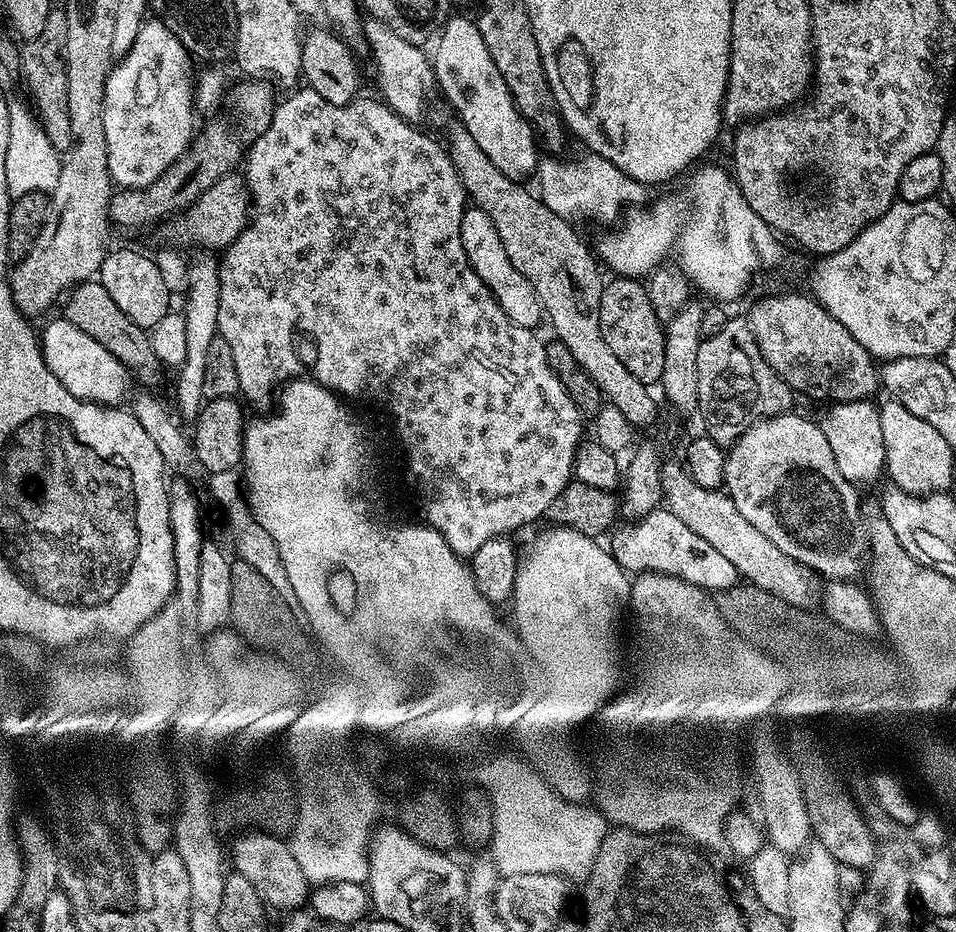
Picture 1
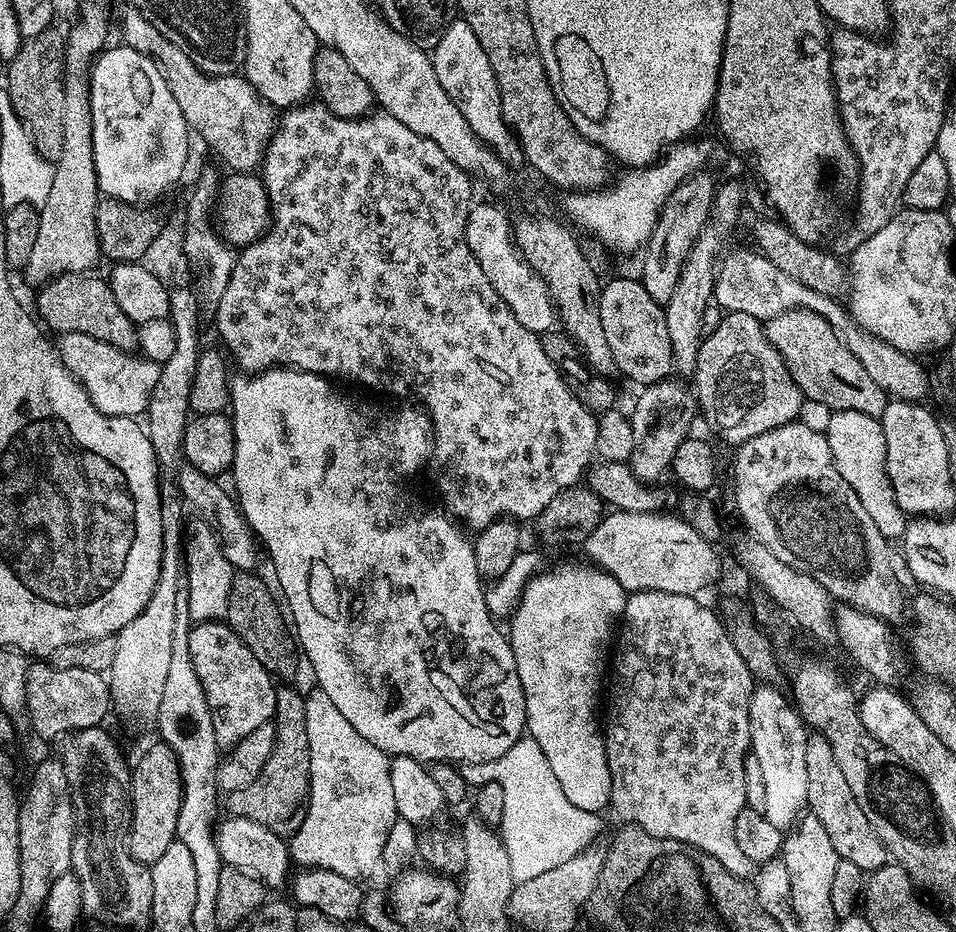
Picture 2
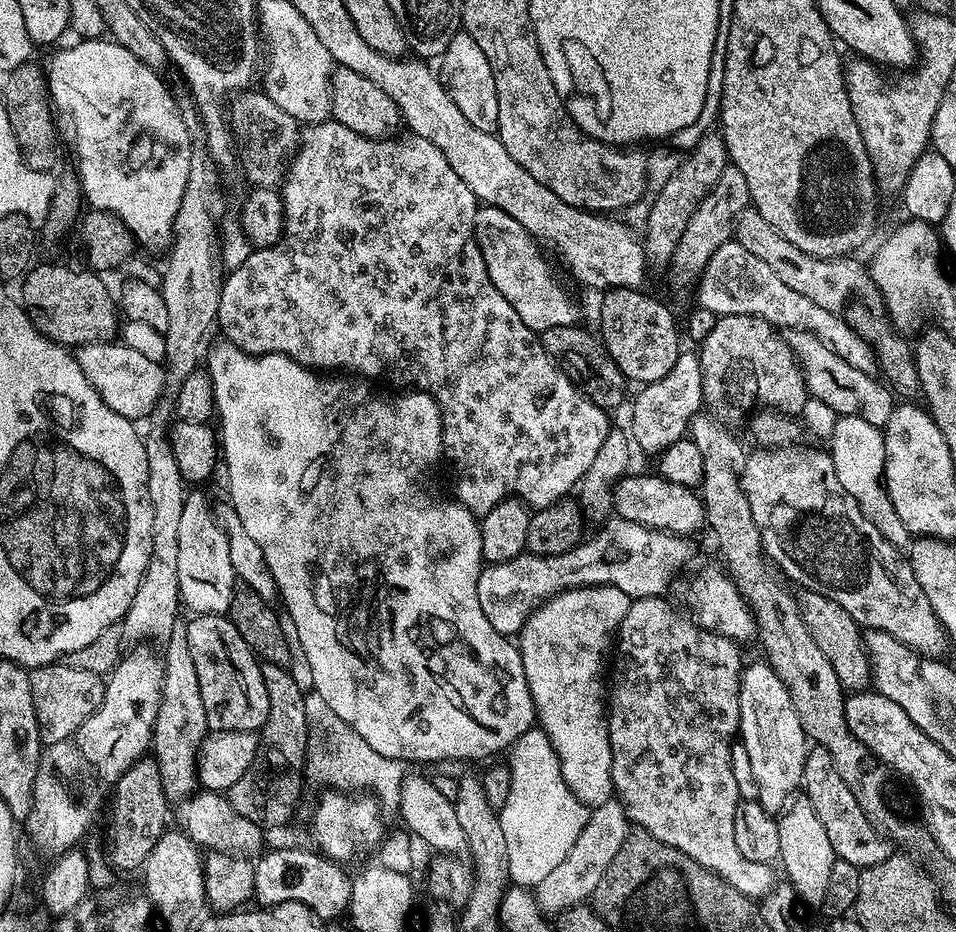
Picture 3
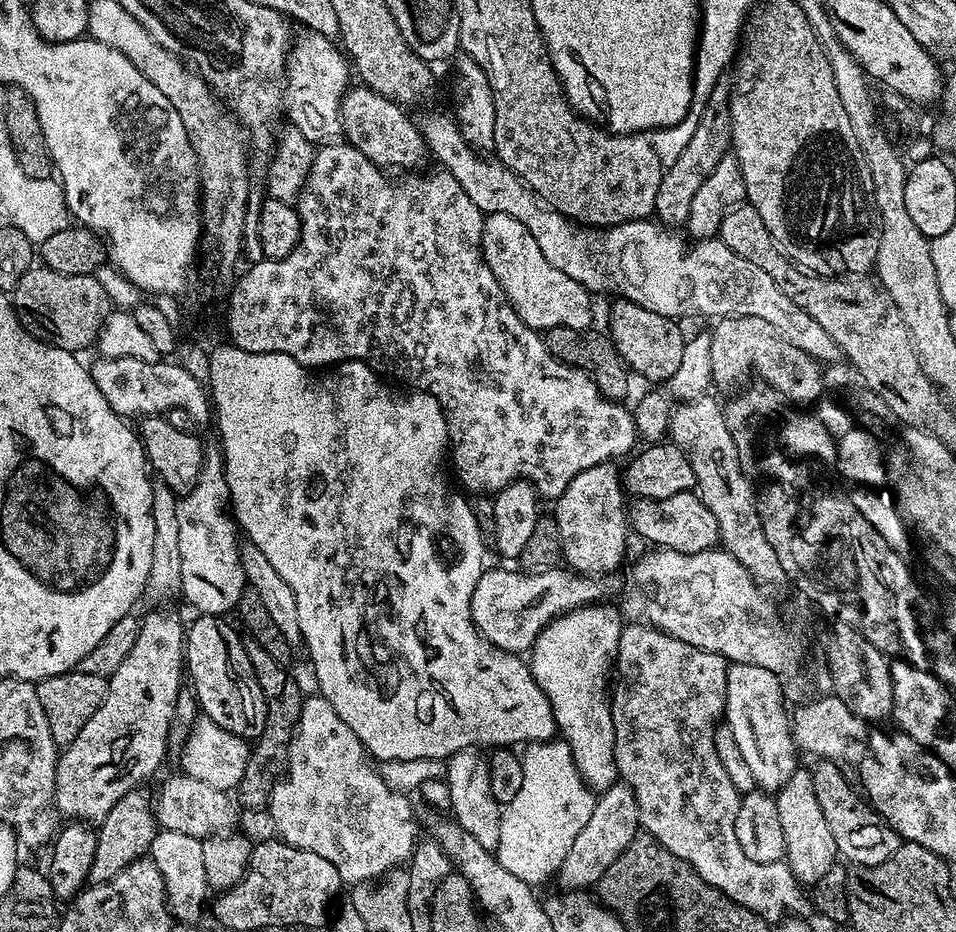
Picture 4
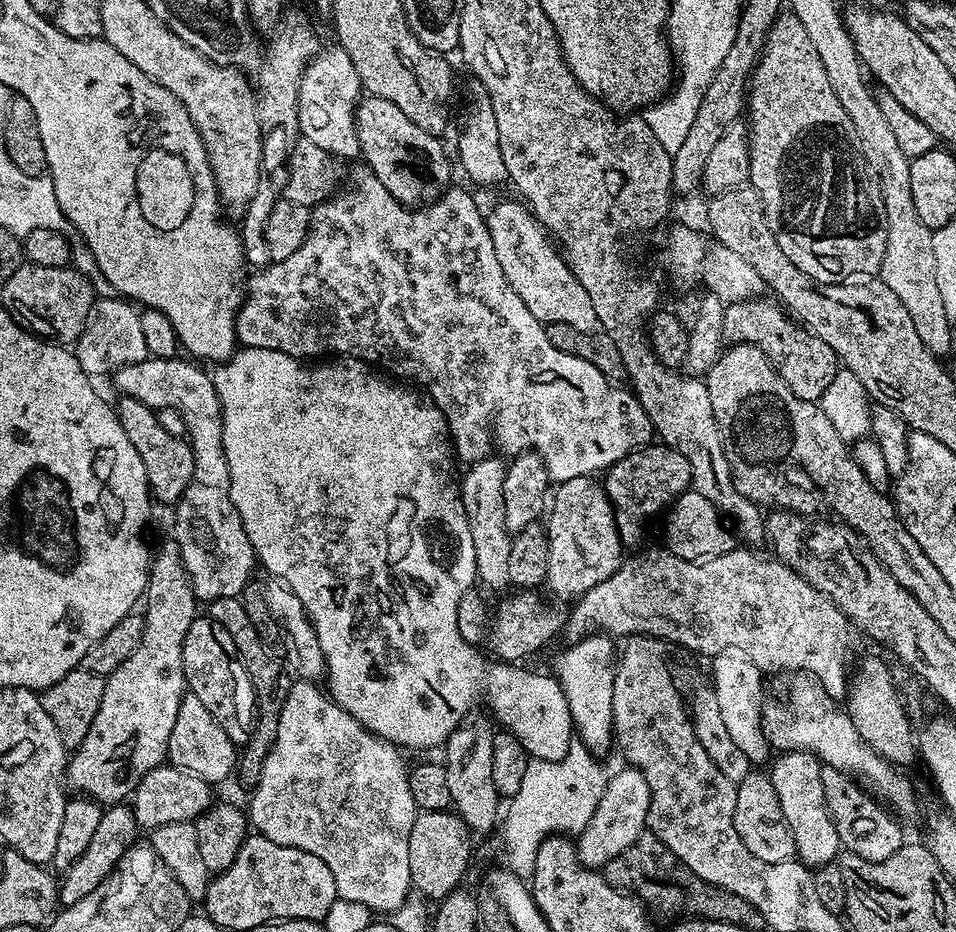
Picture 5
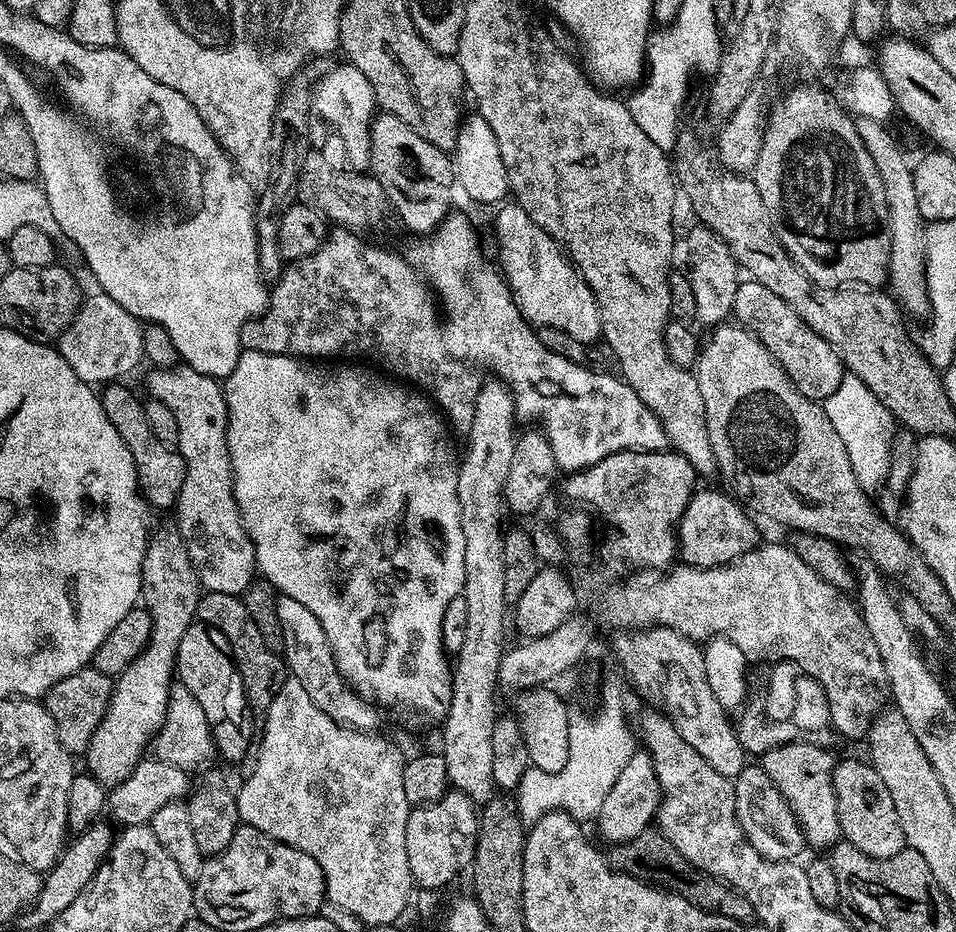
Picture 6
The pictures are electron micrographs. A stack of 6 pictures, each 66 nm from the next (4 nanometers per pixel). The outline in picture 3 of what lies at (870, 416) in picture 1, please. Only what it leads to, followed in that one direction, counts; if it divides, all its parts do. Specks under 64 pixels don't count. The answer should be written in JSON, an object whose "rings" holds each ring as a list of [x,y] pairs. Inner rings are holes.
{"rings":[[[841,416],[834,426],[830,455],[834,474],[838,474],[838,482],[842,482],[842,490],[846,490],[846,494],[850,494],[854,502],[858,502],[862,514],[870,518],[870,522],[876,527],[878,534],[886,538],[886,542],[890,542],[895,548],[903,549],[909,543],[910,534],[906,526],[902,526],[902,518],[898,518],[894,510],[894,502],[890,502],[884,482],[886,446],[883,431],[870,426],[870,422],[864,421],[863,418]]]}

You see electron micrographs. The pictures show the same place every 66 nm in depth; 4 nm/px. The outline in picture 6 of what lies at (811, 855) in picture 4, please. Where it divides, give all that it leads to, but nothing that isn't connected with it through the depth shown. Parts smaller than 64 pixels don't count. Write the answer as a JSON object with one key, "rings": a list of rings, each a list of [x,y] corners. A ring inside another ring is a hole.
{"rings":[[[793,740],[770,749],[762,756],[763,768],[773,779],[790,810],[796,815],[809,849],[831,849],[841,839],[838,822],[838,802],[834,798],[832,775],[836,769],[837,753],[820,744],[808,744],[804,740]]]}

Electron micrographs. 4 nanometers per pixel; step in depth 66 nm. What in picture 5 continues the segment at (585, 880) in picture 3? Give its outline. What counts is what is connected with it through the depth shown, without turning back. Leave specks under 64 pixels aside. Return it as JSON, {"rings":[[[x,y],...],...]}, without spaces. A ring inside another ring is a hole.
{"rings":[[[624,766],[621,772],[613,771],[602,794],[602,802],[598,802],[598,810],[594,810],[590,822],[586,822],[578,834],[575,841],[576,857],[587,868],[603,869],[604,865],[618,858],[618,854],[625,852],[636,839],[645,835],[649,806],[650,788],[637,768]]]}

